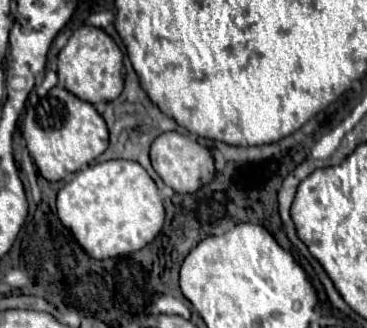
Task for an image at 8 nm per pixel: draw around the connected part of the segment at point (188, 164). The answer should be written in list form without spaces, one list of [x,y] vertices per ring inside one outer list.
[[[168,131],[168,133],[162,133],[160,137],[156,137],[156,141],[152,143],[150,159],[152,159],[154,171],[162,177],[162,181],[178,193],[194,193],[200,185],[208,183],[216,173],[214,157],[212,157],[210,149],[178,131]]]

